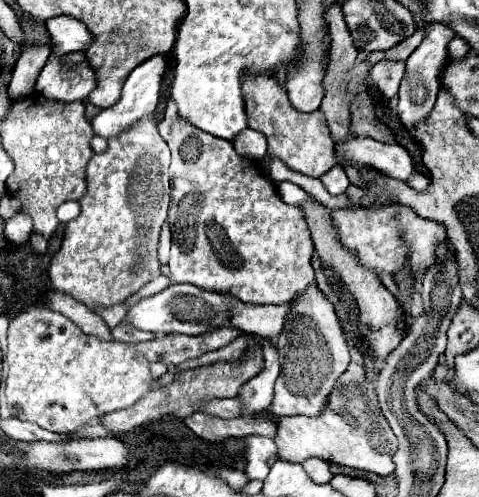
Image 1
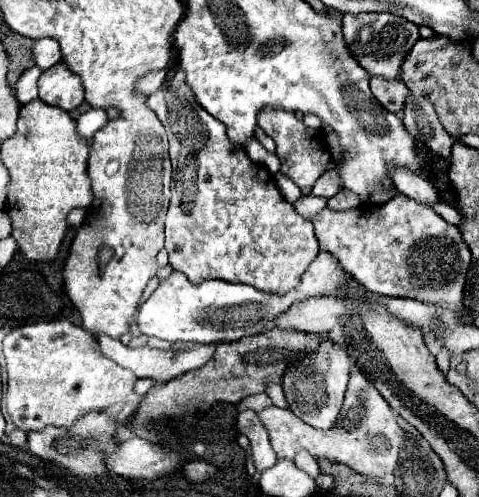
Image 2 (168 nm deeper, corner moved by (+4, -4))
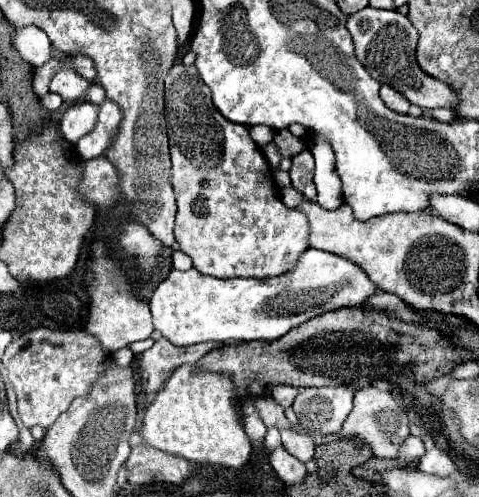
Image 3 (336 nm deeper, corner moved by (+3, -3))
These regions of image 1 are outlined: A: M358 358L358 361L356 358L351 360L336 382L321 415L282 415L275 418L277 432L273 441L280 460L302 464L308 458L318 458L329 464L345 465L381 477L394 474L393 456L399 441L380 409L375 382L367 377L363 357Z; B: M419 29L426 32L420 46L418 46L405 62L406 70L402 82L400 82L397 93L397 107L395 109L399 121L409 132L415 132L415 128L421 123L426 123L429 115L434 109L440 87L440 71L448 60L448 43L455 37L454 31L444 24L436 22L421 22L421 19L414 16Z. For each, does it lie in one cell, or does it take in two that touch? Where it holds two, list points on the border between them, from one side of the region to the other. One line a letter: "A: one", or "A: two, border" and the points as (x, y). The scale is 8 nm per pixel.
A: one
B: one

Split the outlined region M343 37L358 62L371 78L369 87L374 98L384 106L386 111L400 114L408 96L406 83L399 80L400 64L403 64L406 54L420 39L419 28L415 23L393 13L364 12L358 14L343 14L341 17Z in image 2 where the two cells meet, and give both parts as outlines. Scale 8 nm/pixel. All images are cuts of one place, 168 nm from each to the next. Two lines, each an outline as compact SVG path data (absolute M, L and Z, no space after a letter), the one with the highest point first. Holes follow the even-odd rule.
M385 12L343 14L341 23L343 37L351 55L369 73L369 76L398 81L400 64L403 64L406 54L420 39L417 25L404 19L404 17Z
M371 76L369 87L374 98L385 107L386 111L391 111L394 114L402 113L406 96L409 93L406 83L401 80L394 81L393 79Z

